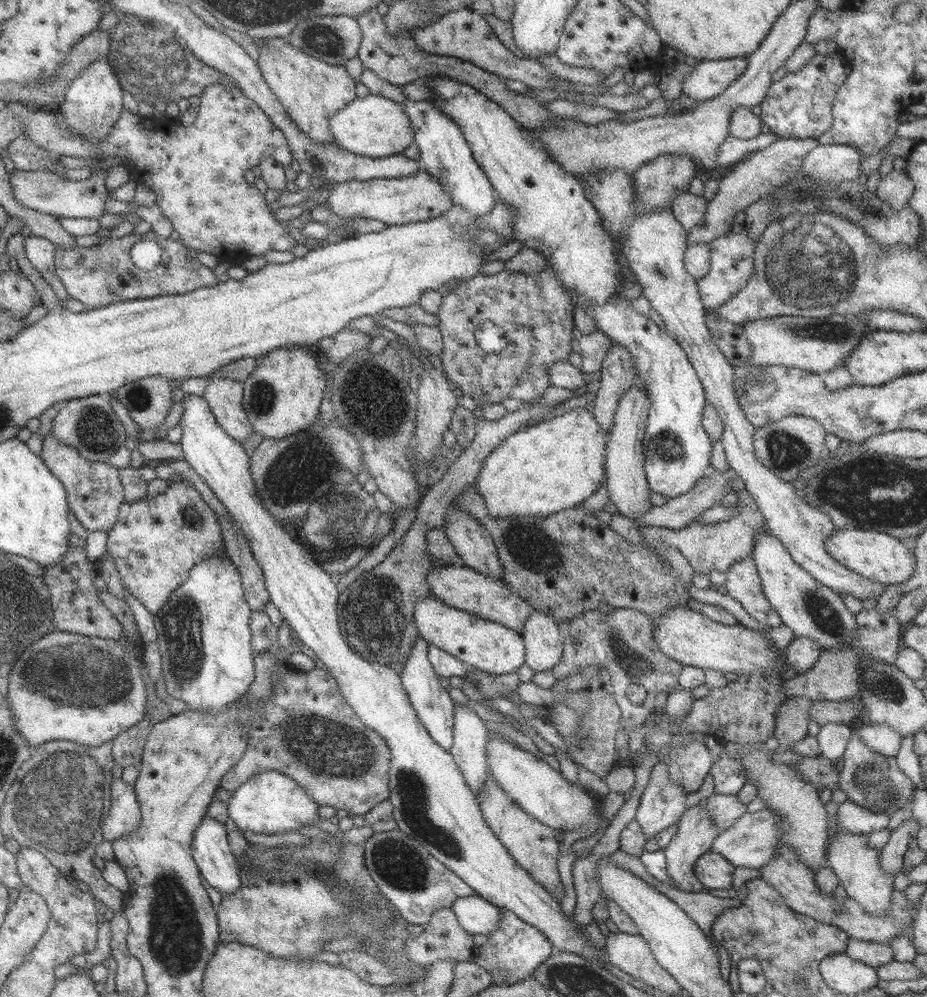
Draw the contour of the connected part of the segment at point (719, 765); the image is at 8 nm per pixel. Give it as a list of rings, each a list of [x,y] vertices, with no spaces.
[[[723,752],[712,763],[711,774],[714,777],[716,794],[738,795],[747,782],[747,770],[742,761]]]

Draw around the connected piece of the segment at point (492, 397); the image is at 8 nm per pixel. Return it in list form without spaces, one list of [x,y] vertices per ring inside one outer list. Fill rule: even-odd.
[[[550,268],[537,273],[521,273],[504,269],[496,274],[478,273],[470,280],[460,281],[456,288],[444,292],[440,308],[439,325],[443,336],[443,349],[439,354],[447,380],[452,387],[458,388],[463,399],[472,398],[477,404],[496,404],[503,400],[517,399],[523,403],[539,402],[541,396],[551,387],[550,365],[559,360],[567,360],[572,352],[572,332],[575,328],[574,310],[570,291],[557,274]],[[481,320],[489,320],[505,328],[507,345],[500,352],[486,354],[477,343],[475,332]]]

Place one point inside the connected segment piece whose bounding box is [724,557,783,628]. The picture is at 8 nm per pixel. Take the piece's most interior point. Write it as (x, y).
(743, 583)

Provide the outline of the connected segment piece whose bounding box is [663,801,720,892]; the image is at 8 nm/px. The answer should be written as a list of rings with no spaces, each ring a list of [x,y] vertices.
[[[702,801],[695,806],[688,807],[683,812],[677,825],[677,833],[663,850],[667,858],[669,875],[678,889],[686,892],[708,892],[709,889],[696,878],[694,865],[699,856],[711,850],[714,839],[719,835],[720,830]]]

